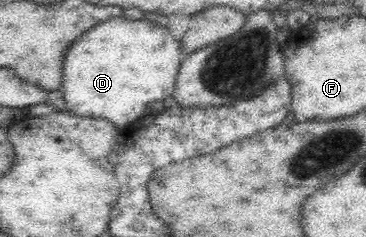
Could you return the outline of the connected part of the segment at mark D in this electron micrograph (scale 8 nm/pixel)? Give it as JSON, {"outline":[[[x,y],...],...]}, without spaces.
{"outline":[[[144,17],[108,19],[76,39],[64,53],[61,107],[75,115],[109,120],[123,130],[154,101],[171,102],[182,59],[182,43],[166,26]]]}

